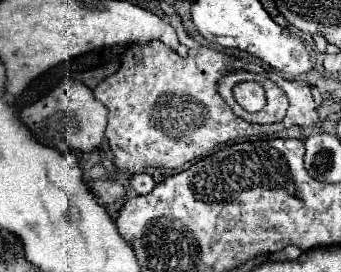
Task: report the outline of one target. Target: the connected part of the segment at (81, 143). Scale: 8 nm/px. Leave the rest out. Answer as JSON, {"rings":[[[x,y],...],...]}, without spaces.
{"rings":[[[64,78],[44,98],[22,108],[18,118],[32,132],[34,140],[38,140],[44,146],[56,148],[60,152],[72,152],[72,150],[92,152],[104,140],[106,114],[108,112],[106,112],[104,104],[94,98],[94,94],[88,86],[84,86],[78,80]]]}

